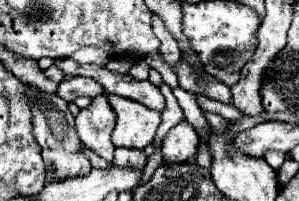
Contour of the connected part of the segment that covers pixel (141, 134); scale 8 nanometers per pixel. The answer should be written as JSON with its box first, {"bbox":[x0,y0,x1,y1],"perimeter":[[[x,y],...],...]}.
{"bbox":[106,95,160,149],"perimeter":[[[116,95],[106,97],[116,113],[112,143],[116,147],[136,147],[136,149],[144,149],[146,145],[150,145],[160,125],[160,115],[138,101],[130,101],[126,97]]]}

